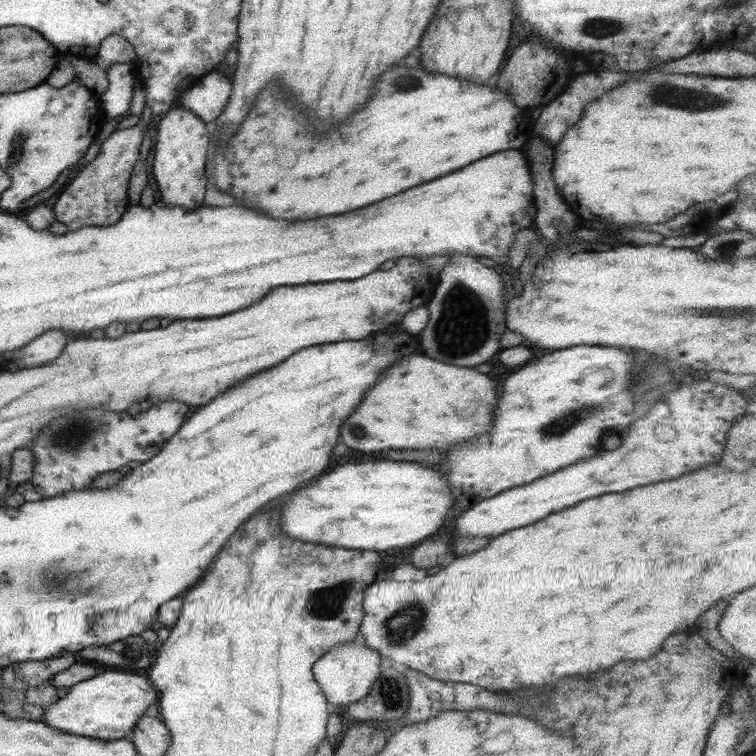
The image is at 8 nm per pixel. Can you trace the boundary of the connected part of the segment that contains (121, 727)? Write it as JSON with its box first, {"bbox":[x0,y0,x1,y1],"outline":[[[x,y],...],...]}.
{"bbox":[43,672,158,741],"outline":[[[103,672],[69,688],[66,695],[43,710],[43,724],[72,735],[103,741],[128,738],[143,712],[158,700],[146,677],[121,672]]]}

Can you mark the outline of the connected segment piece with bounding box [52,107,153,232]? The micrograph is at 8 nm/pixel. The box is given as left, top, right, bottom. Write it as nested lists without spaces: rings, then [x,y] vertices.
[[[143,107],[138,123],[128,128],[115,129],[103,141],[95,159],[86,163],[75,178],[65,187],[53,205],[57,222],[75,232],[85,226],[111,226],[127,210],[128,184],[132,168],[140,158],[144,128],[152,119],[149,107]]]

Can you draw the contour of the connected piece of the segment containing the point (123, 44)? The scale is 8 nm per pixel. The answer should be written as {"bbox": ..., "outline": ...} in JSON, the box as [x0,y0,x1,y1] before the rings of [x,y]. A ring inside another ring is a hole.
{"bbox":[95,34,137,70],"outline":[[[109,34],[107,38],[103,38],[95,58],[95,64],[105,70],[113,63],[127,63],[134,68],[137,59],[131,44],[125,38],[121,38],[119,34]]]}

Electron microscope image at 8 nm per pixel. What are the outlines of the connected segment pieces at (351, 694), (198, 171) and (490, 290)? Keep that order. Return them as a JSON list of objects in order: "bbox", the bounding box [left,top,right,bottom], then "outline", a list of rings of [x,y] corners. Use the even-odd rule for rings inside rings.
[{"bbox":[312,642,381,709],"outline":[[[348,642],[333,647],[327,654],[312,664],[312,675],[320,686],[326,701],[335,709],[348,706],[352,702],[360,701],[367,696],[373,682],[379,676],[381,658],[377,652],[359,642]]]},{"bbox":[151,105,210,210],"outline":[[[173,105],[157,123],[151,174],[163,204],[181,206],[185,210],[195,210],[201,206],[205,194],[205,158],[207,158],[209,141],[210,137],[204,122],[192,112],[179,106]]]},{"bbox":[419,254,505,368],"outline":[[[449,254],[449,258],[451,262],[448,262],[438,273],[437,285],[425,304],[429,318],[423,332],[419,334],[419,346],[421,346],[423,354],[433,360],[469,368],[469,366],[487,362],[491,356],[497,356],[495,352],[501,350],[499,338],[505,332],[503,282],[494,269],[475,262],[476,257]]]}]

